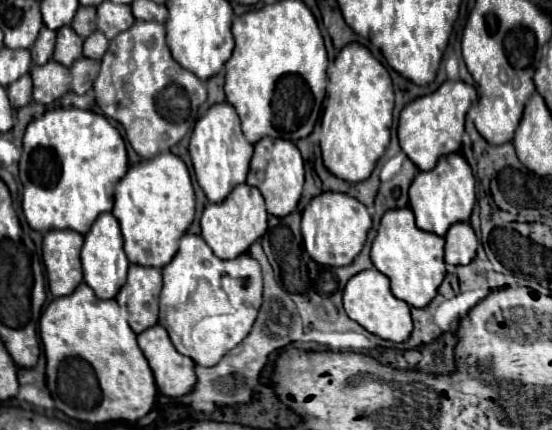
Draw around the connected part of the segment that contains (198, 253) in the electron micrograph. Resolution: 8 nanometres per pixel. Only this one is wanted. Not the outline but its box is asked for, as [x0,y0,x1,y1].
[160,233,262,365]

